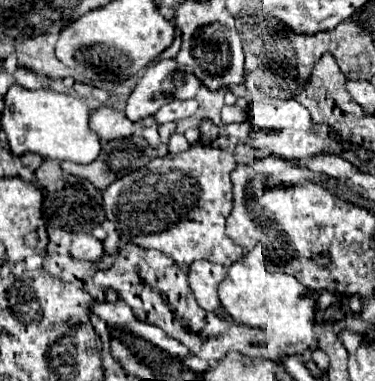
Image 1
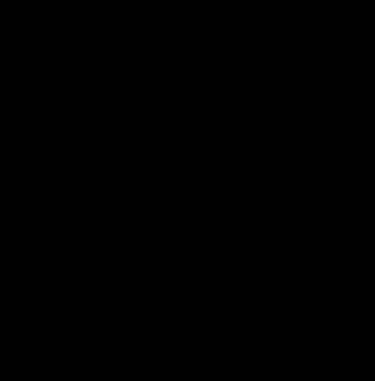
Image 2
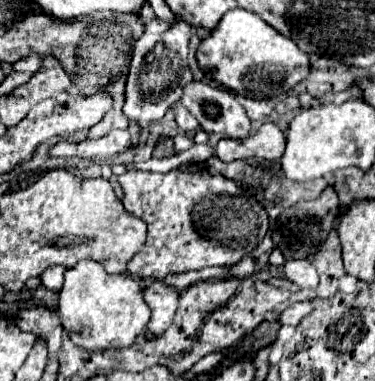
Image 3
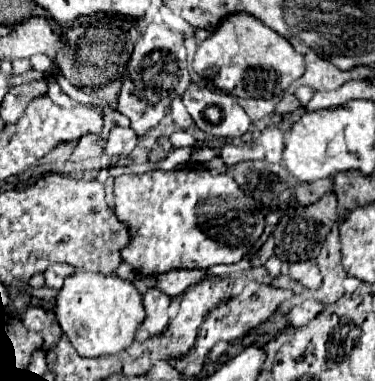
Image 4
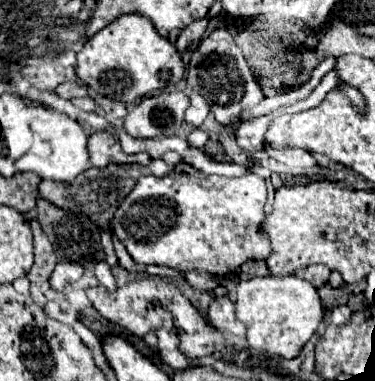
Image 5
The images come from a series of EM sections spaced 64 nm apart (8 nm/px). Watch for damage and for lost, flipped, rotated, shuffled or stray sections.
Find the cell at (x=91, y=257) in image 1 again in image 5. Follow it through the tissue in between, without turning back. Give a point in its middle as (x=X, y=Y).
(x=63, y=274)

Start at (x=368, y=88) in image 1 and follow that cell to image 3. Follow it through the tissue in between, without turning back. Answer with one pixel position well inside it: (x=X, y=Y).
(x=31, y=64)

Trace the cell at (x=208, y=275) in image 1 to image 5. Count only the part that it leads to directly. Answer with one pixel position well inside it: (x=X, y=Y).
(x=220, y=314)

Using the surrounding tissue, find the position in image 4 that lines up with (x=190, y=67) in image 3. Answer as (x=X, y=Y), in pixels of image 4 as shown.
(x=190, y=67)

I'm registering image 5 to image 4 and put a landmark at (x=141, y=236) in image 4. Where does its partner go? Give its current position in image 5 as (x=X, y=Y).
(x=233, y=236)

